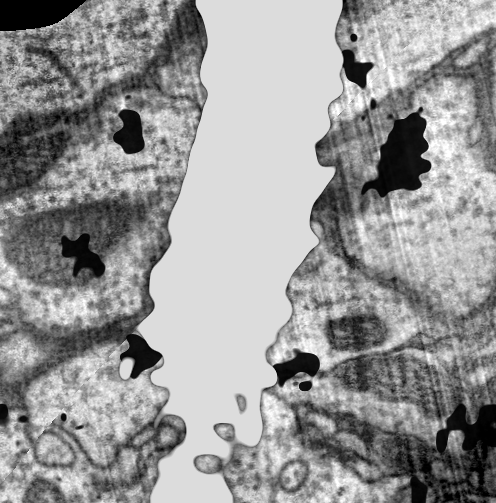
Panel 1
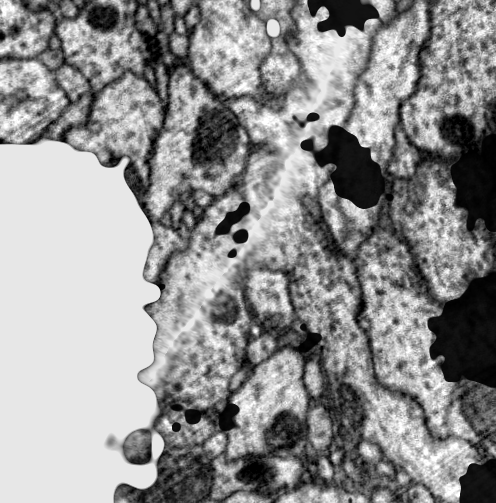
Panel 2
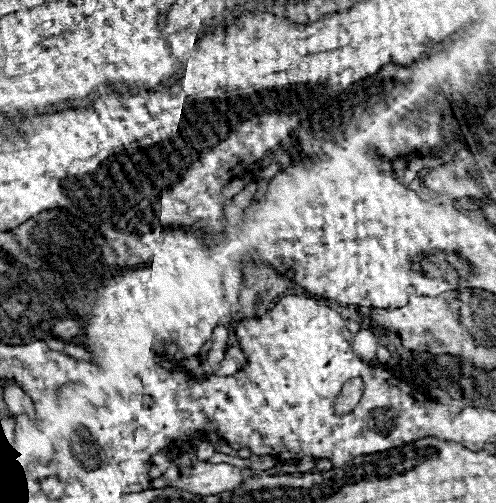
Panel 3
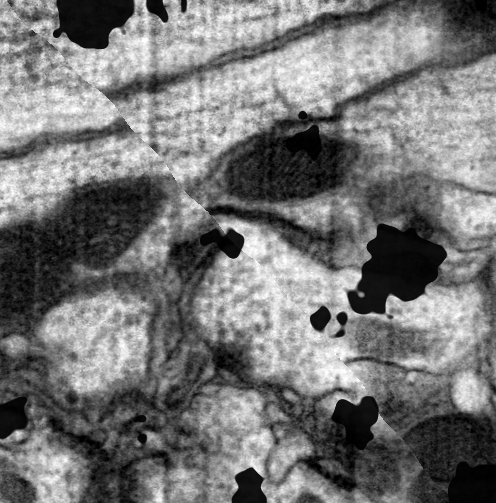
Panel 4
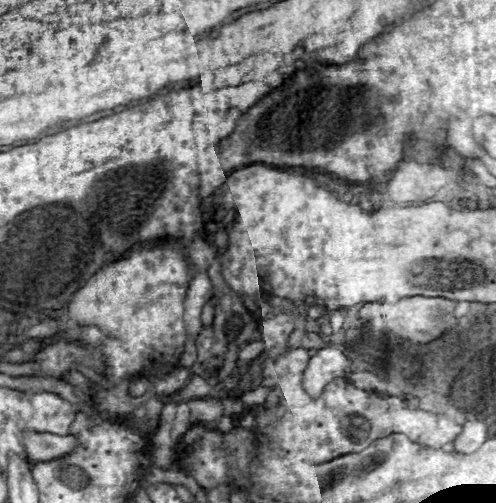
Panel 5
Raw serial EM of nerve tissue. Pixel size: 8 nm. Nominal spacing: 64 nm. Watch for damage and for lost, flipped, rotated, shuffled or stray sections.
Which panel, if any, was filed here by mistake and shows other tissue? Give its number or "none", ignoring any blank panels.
2

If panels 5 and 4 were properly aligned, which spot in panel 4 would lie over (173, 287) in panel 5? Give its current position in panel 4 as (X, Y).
(140, 315)

